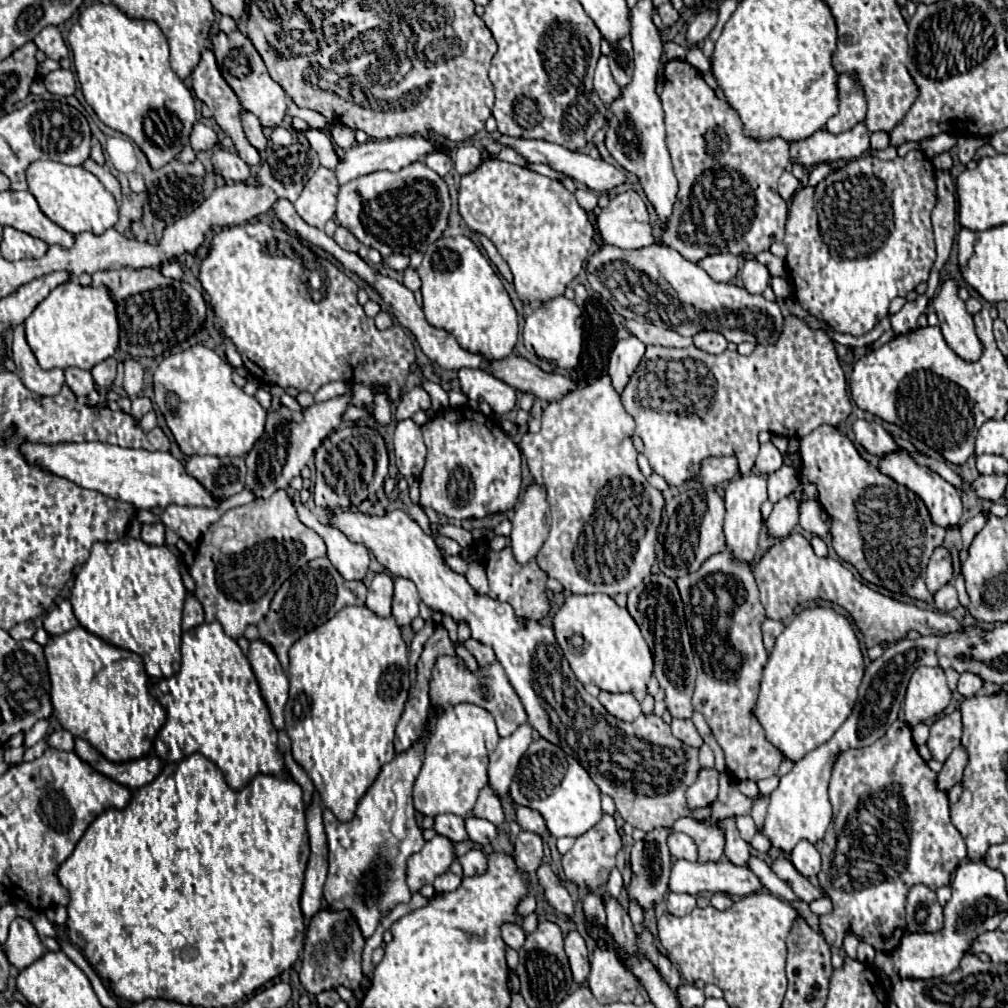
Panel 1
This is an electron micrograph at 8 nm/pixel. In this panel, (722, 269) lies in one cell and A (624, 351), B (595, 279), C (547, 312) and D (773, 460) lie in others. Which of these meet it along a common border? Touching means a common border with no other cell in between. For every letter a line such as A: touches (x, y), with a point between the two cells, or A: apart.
A: apart
B: touches (712, 278)
C: apart
D: apart

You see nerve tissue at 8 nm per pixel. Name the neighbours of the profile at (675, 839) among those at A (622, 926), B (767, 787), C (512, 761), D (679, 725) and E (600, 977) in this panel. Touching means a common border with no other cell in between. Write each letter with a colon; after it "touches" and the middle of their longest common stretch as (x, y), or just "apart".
A: apart
B: apart
C: apart
D: apart
E: apart

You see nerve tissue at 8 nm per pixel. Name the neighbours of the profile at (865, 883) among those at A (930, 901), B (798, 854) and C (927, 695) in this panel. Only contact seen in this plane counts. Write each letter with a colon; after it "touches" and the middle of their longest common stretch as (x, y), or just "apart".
A: touches (905, 901)
B: touches (821, 859)
C: touches (906, 722)

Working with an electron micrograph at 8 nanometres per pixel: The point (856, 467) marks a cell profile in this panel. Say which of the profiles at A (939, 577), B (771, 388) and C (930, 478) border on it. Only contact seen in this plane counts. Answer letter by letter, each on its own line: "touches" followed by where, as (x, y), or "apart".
A: touches (925, 571)
B: touches (816, 428)
C: touches (916, 494)

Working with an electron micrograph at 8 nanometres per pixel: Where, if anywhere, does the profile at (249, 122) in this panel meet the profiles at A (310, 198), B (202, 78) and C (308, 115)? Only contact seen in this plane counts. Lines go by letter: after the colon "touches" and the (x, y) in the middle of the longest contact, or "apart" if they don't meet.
A: apart
B: touches (245, 133)
C: apart

